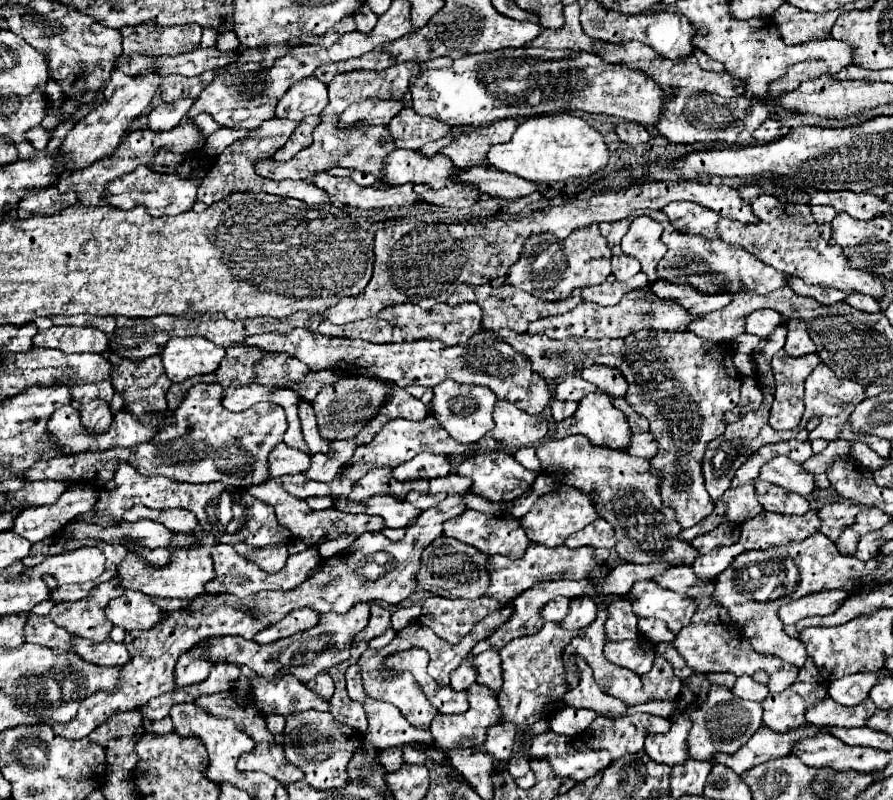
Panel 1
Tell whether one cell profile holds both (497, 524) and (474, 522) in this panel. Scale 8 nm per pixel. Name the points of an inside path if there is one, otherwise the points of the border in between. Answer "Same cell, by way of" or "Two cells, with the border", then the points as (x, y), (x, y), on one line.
Same cell, by way of (484, 530)

